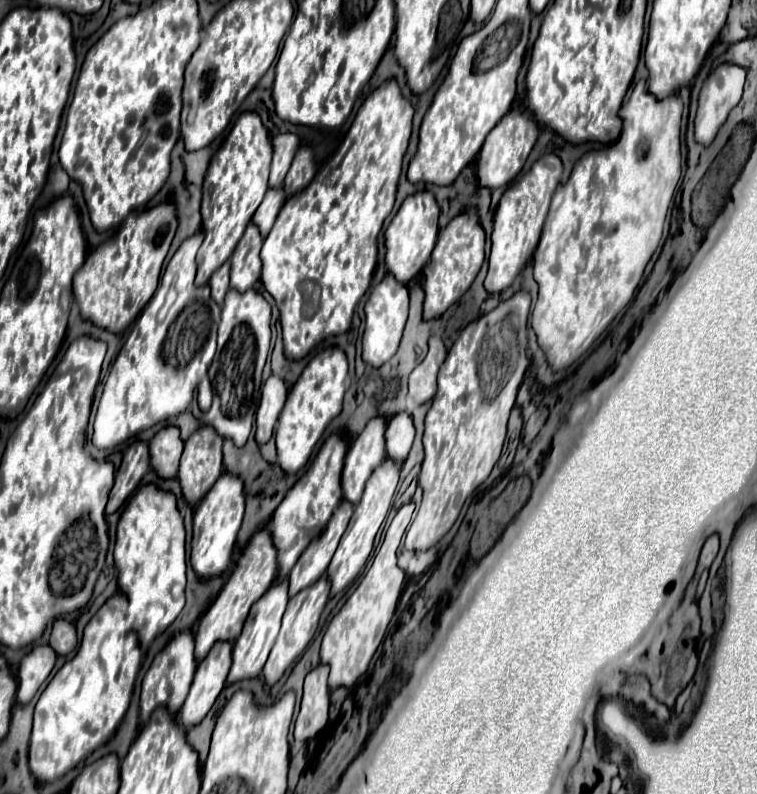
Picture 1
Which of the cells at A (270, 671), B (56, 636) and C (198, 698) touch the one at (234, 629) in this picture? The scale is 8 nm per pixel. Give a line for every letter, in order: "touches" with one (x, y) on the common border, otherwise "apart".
A: apart
B: apart
C: touches (213, 645)

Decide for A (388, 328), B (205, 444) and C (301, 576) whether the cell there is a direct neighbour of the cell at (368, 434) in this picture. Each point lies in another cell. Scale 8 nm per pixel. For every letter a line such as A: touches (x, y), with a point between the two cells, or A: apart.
A: apart
B: apart
C: touches (349, 501)

